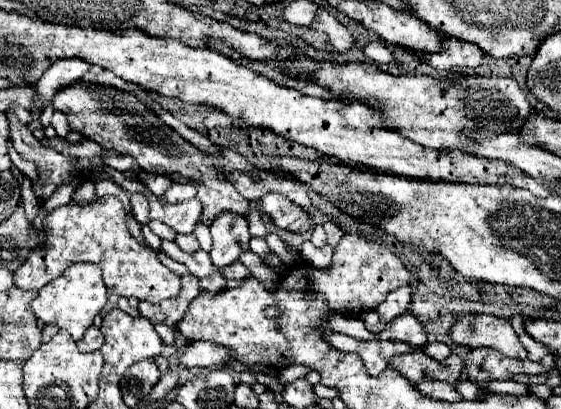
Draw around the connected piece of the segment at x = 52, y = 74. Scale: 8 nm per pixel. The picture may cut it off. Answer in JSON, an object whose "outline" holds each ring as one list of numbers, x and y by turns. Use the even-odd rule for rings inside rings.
{"outline":[[70,57,70,59,62,59,56,61,44,75,42,79,36,83,36,93,40,97,42,105,48,105,54,97,54,93,62,87,62,85,70,85,74,81,78,81,84,73,88,73,90,65,82,59]]}

